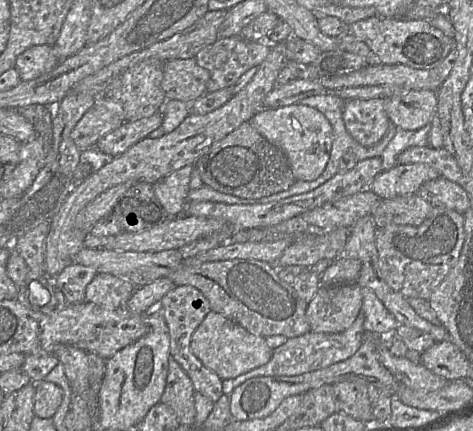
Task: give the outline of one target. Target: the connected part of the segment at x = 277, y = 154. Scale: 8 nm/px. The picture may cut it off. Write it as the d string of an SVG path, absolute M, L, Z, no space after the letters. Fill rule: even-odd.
M249 121L212 145L195 165L204 185L242 199L267 197L289 189L296 182L283 150L270 143Z

